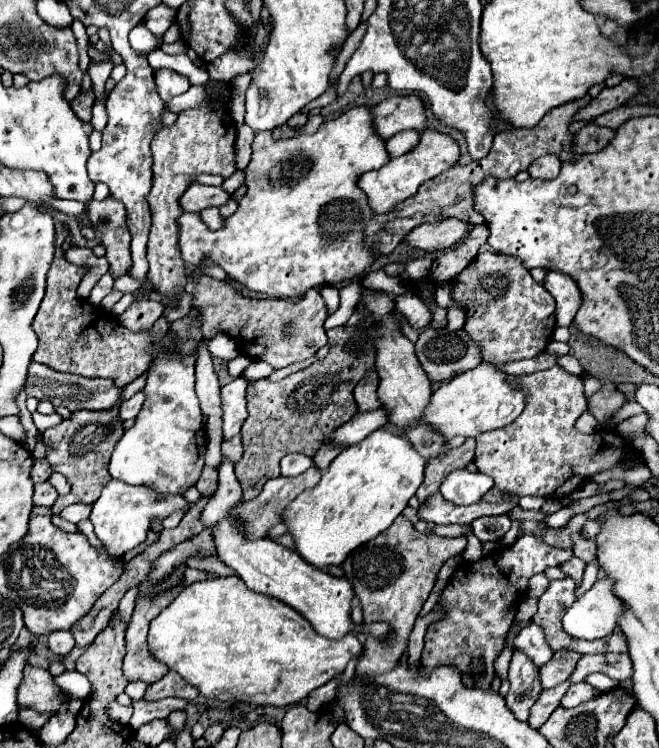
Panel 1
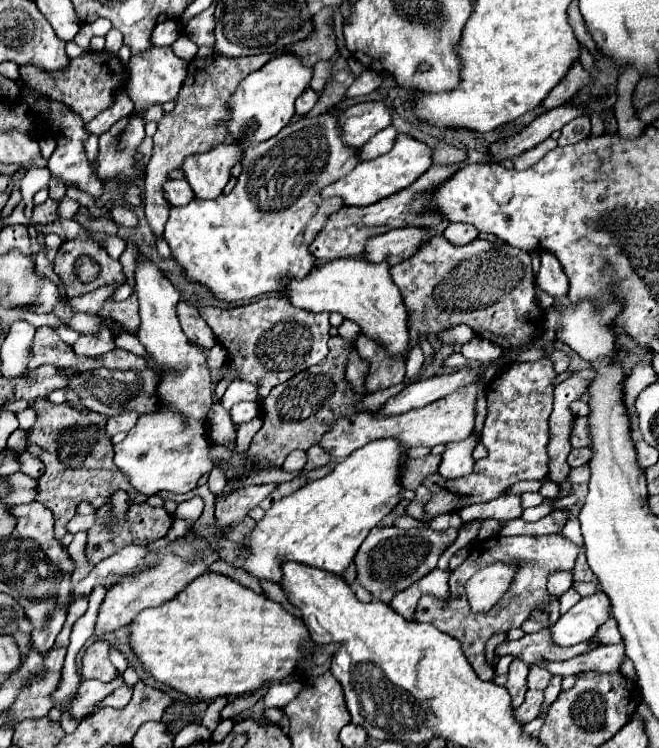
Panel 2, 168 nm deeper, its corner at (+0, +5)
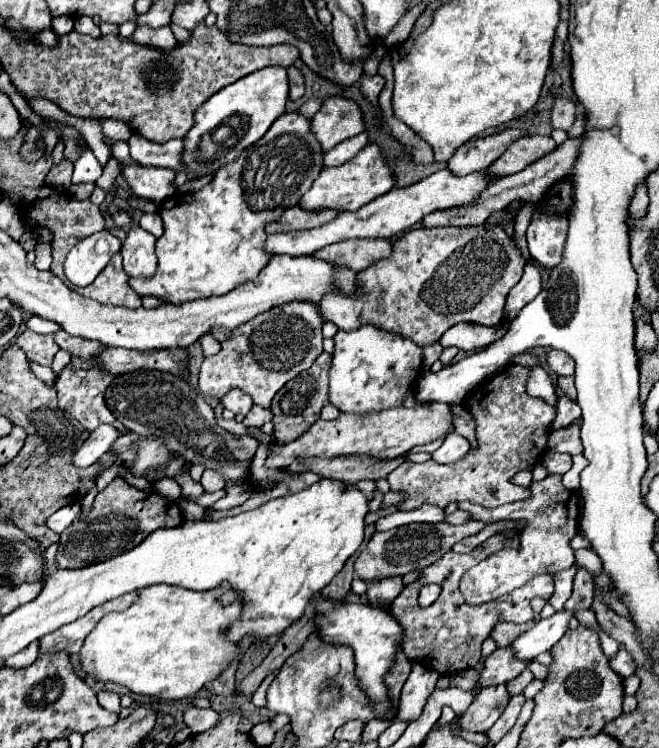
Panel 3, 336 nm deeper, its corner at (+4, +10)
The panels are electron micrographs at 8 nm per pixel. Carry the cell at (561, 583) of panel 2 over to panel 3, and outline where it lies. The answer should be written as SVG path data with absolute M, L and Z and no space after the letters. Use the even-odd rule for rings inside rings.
M548 474L544 480L532 482L530 490L532 490L530 500L504 504L492 510L468 501L458 503L459 509L466 510L474 520L482 520L486 524L506 518L518 518L526 522L524 536L520 539L518 550L503 548L464 574L464 578L460 580L460 592L468 604L484 604L496 600L512 592L514 588L520 588L524 582L528 582L538 574L554 576L560 570L566 570L574 564L574 550L570 546L570 540L578 532L578 516L580 516L578 492L564 488L560 474Z

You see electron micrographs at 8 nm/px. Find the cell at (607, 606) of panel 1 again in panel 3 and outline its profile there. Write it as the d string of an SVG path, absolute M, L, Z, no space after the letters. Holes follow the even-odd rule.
M562 610L552 614L546 620L538 620L534 628L522 632L520 636L516 636L510 644L514 658L520 660L534 660L538 654L550 650L568 630L568 620L570 620L570 612Z

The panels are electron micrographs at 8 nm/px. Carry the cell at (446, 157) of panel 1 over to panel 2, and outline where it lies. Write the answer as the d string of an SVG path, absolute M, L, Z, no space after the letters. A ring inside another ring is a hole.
M400 133L396 137L396 147L390 153L360 163L360 167L356 167L352 173L348 173L346 177L338 179L336 183L324 187L322 195L324 197L338 195L348 205L360 205L360 207L372 205L396 191L402 191L404 187L412 185L424 171L428 171L428 167L432 167L432 149L422 141L418 141L406 133Z

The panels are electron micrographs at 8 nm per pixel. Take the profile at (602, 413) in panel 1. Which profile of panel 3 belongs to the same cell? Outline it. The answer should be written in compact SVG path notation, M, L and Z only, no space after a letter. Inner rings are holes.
M562 350L548 352L548 366L558 376L574 376L574 360Z

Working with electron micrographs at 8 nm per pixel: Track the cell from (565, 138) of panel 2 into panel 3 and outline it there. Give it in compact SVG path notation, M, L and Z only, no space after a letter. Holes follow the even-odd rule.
M556 96L554 104L552 104L552 116L550 116L552 128L568 130L574 120L576 120L576 104L570 98Z

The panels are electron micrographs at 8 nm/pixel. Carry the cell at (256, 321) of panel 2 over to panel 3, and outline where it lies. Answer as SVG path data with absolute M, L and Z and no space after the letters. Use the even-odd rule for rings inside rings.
M288 302L258 314L250 322L228 330L214 328L212 336L220 342L220 352L206 358L200 368L202 394L222 398L230 388L248 390L254 404L270 408L276 392L294 376L308 370L322 352L322 318L310 302Z

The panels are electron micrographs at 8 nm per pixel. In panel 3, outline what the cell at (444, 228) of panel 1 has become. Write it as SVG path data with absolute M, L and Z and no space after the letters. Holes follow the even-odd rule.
M364 238L364 240L346 240L316 250L314 258L330 262L336 268L350 268L354 272L364 270L372 262L378 262L392 254L392 242L386 238Z

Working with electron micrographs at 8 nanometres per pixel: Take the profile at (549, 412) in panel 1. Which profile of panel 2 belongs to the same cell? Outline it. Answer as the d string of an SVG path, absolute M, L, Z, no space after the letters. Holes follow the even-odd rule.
M542 359L542 361L534 361L534 363L512 363L506 365L502 375L496 375L496 379L490 381L486 395L488 395L488 415L484 421L484 431L482 431L482 445L488 451L488 457L478 459L474 463L474 473L464 477L464 479L456 479L456 481L444 481L438 473L430 475L424 485L432 491L432 499L426 505L426 511L430 515L442 515L448 511L458 511L466 505L472 503L486 503L492 501L496 497L500 497L510 485L518 483L518 481L538 481L544 479L548 475L548 465L550 465L550 457L548 457L548 439L550 439L550 415L553 410L553 391L554 379L556 379L556 371L554 371L554 363L550 359Z

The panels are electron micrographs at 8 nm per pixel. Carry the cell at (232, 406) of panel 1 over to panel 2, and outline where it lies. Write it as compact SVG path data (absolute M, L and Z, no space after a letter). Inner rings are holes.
M236 403L236 405L232 405L230 415L232 415L232 421L236 425L248 423L258 415L258 405L256 403Z

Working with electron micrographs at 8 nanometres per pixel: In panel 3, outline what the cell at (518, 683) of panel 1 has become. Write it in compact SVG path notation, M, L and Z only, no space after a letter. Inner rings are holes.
M490 686L480 690L480 694L474 698L474 702L464 712L460 726L466 732L486 732L504 712L510 696L506 692L506 686Z

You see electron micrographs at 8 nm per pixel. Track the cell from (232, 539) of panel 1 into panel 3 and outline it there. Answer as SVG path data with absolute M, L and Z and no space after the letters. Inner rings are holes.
M318 600L318 618L316 626L320 630L320 636L324 642L334 642L334 644L348 644L354 650L356 656L356 674L360 678L360 686L370 694L374 700L374 708L378 714L384 714L388 706L380 706L380 702L390 702L386 698L386 686L382 682L384 674L388 674L396 650L402 644L402 626L398 620L388 614L382 608L370 608L370 606L360 606L360 604L346 604L346 602L328 602L328 600Z

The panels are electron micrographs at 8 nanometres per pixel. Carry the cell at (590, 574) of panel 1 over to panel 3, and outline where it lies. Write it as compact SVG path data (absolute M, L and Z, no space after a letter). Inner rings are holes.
M572 564L570 570L564 570L562 574L558 574L554 578L554 596L552 600L548 600L548 604L552 604L552 608L556 612L560 612L566 604L566 600L570 598L570 592L572 592L572 580L576 576L576 570L578 570L578 564Z

